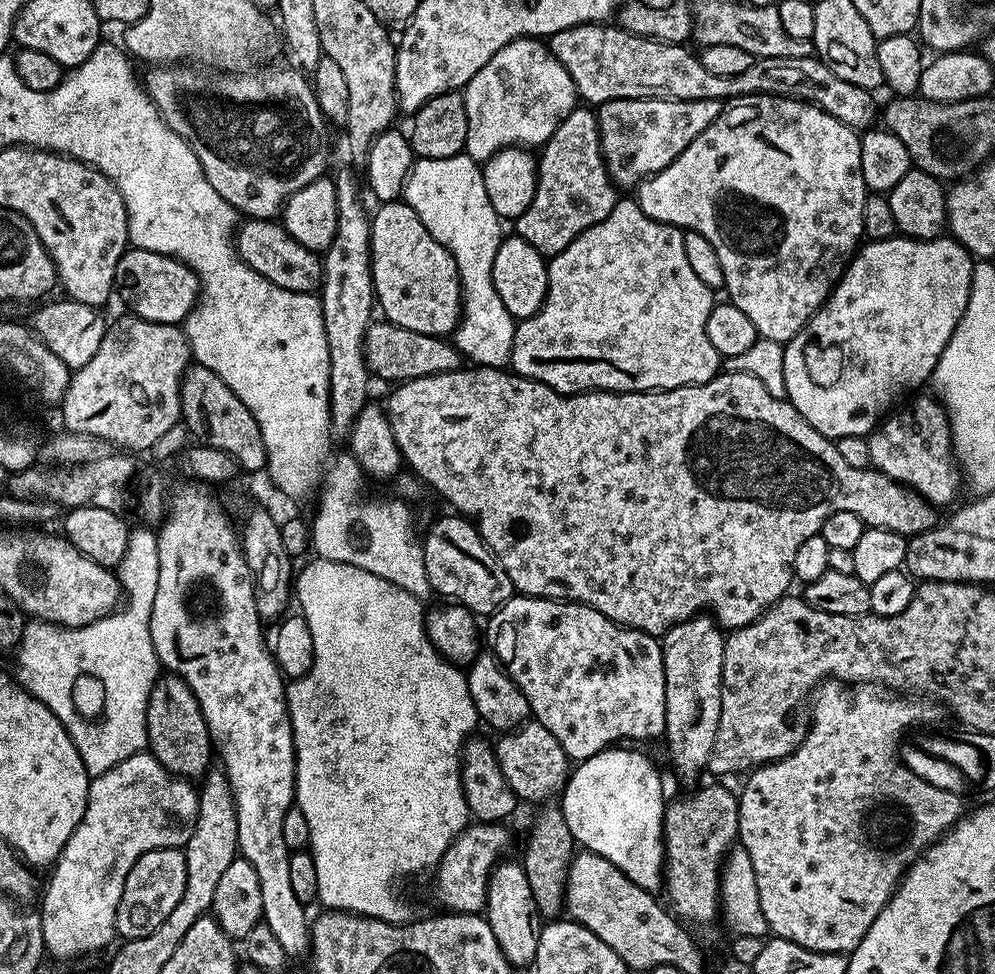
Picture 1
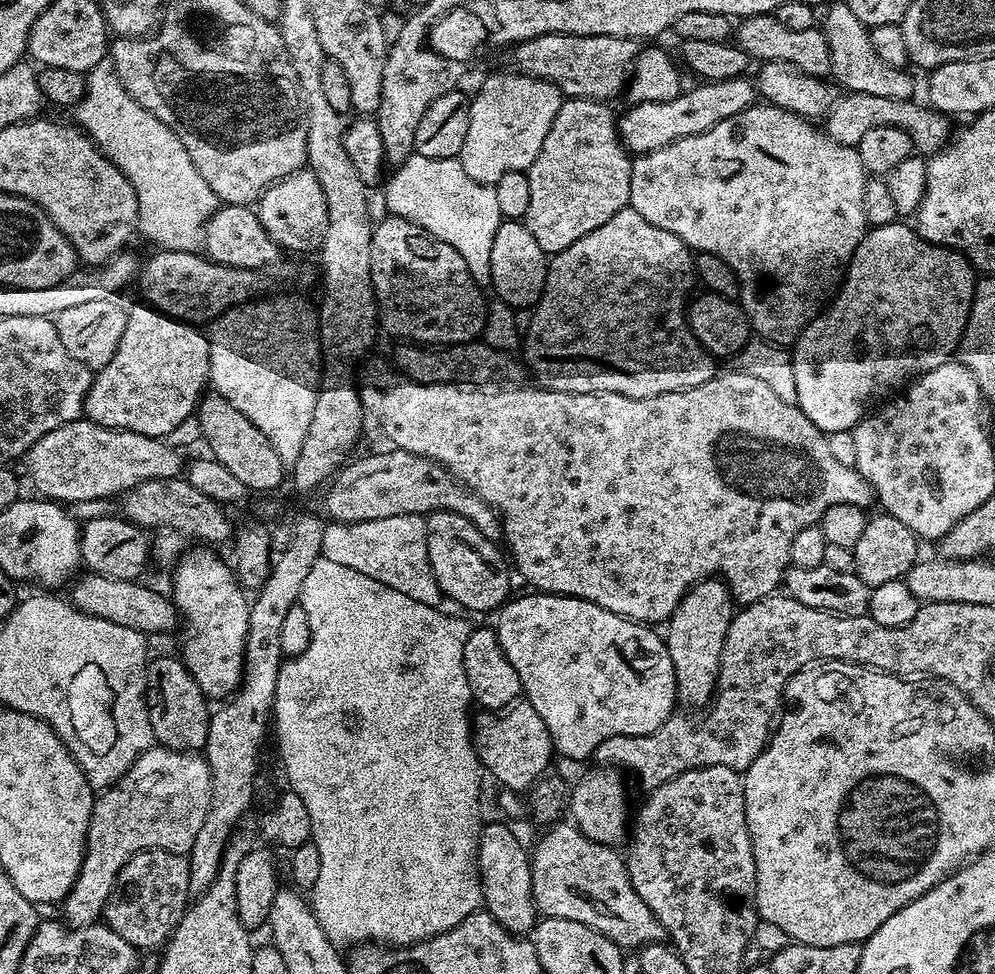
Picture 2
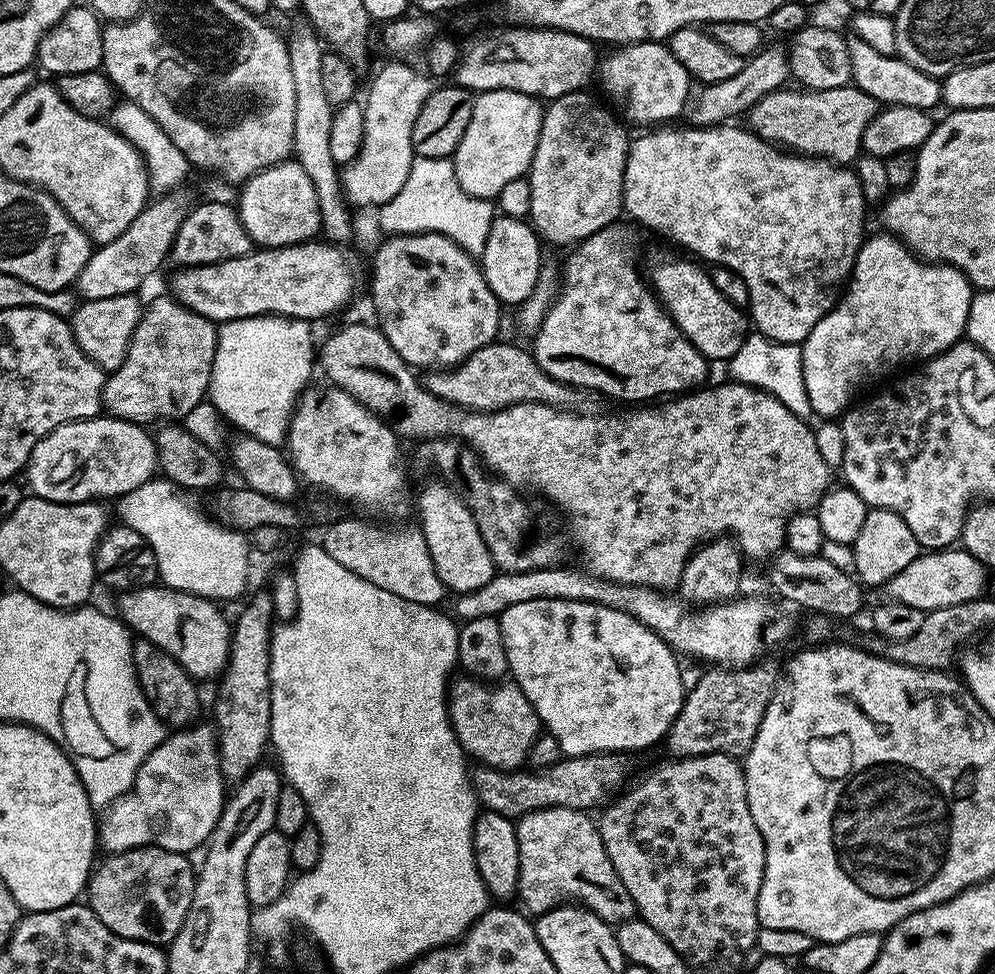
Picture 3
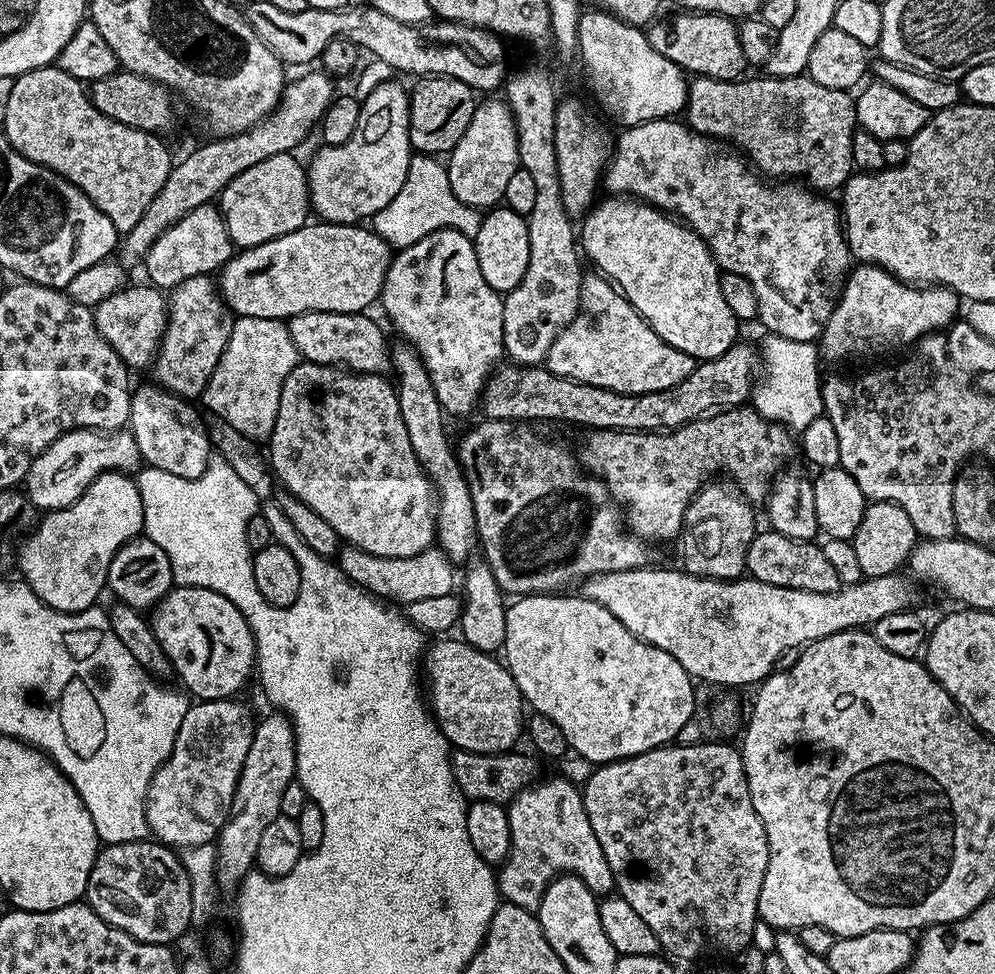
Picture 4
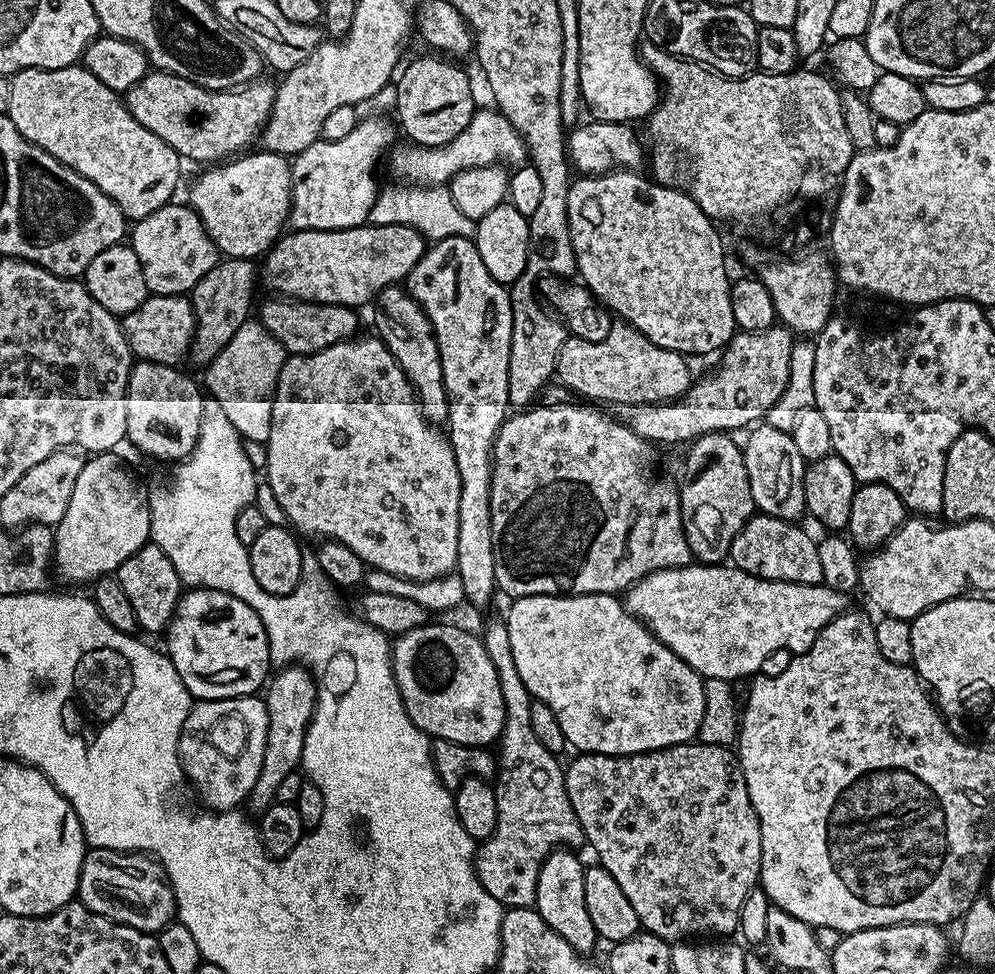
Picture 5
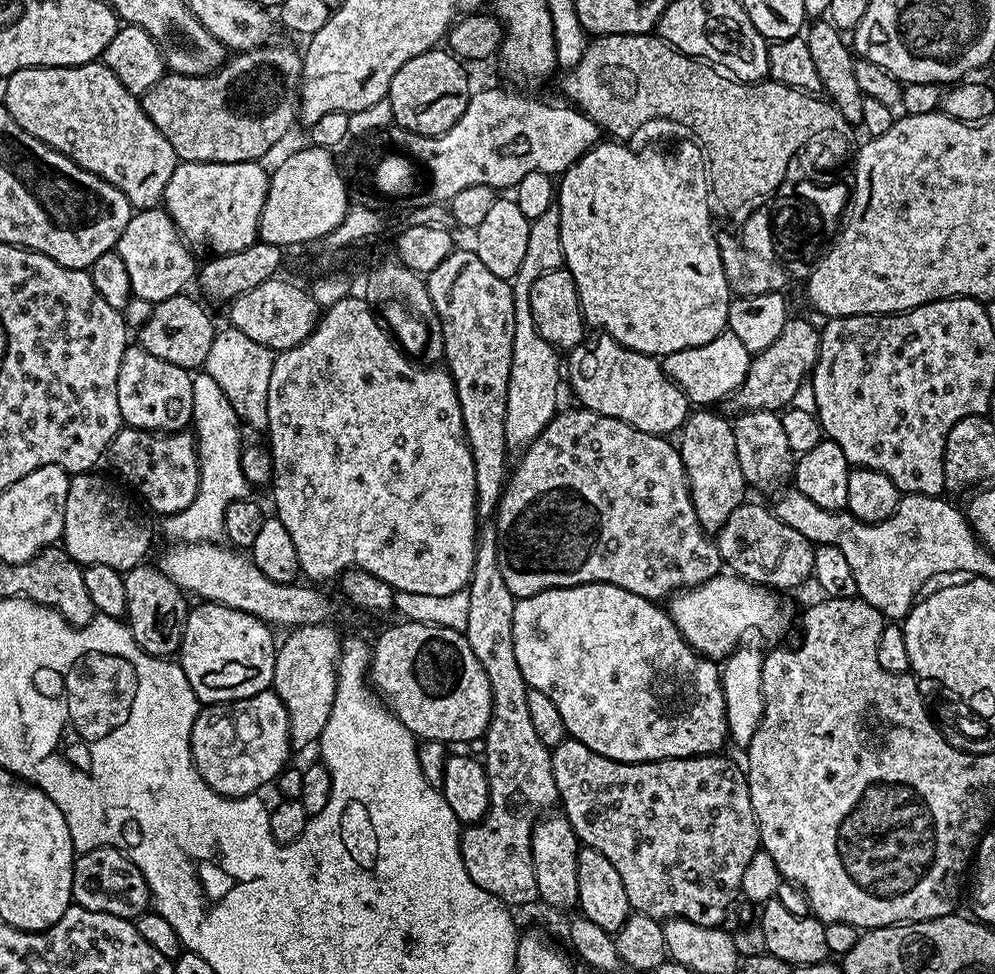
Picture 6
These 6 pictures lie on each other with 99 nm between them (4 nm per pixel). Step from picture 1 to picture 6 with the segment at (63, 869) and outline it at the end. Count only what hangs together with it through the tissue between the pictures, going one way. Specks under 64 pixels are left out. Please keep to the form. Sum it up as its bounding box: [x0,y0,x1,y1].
[190,690,289,796]

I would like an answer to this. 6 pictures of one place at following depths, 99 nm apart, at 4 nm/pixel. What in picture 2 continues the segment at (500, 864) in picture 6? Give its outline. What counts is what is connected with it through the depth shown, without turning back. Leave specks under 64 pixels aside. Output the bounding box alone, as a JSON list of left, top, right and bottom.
[530,822,665,950]

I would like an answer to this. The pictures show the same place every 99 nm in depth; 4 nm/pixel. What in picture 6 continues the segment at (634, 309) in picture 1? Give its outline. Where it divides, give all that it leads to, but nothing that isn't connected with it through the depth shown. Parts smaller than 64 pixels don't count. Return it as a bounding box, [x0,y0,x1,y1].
[566,338,690,436]

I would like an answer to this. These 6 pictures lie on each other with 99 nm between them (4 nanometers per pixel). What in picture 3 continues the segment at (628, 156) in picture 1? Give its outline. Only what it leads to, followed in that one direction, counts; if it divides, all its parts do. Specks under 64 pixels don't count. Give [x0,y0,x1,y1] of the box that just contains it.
[691,47,789,126]

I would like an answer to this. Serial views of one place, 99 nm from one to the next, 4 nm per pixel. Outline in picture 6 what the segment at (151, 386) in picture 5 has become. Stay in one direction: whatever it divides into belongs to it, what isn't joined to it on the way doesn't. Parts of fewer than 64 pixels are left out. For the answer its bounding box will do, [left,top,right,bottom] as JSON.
[118,346,194,434]

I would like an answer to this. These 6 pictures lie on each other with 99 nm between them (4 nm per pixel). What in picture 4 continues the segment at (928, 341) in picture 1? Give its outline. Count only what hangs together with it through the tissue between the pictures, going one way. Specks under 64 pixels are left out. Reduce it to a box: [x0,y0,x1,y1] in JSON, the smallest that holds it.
[818,264,962,361]

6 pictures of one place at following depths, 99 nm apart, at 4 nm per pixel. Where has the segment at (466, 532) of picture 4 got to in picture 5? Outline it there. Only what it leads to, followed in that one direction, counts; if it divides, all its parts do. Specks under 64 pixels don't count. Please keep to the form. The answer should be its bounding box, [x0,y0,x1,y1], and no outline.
[374,286,448,426]

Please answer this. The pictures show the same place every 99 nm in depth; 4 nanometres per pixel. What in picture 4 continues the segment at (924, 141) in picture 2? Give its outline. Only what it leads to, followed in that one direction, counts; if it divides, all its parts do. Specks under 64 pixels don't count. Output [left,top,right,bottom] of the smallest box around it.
[688,74,858,190]

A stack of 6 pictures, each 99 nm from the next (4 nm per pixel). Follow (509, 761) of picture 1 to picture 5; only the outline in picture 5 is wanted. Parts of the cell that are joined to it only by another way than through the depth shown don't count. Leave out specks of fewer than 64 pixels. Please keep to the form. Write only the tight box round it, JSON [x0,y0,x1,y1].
[392,622,504,748]

